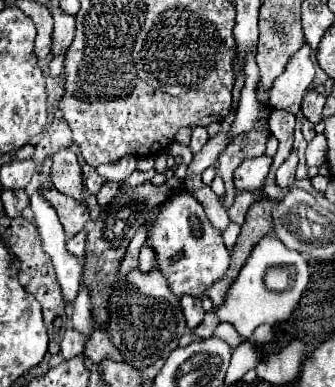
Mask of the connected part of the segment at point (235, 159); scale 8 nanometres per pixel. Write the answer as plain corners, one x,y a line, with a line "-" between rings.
261,128
261,130
251,130
245,132
241,136
237,136
221,154
219,158
219,166
217,172
221,174
223,182
225,182
225,196
219,198
219,204
229,212
229,208
235,202
235,194
237,188
233,184
233,172
237,170
237,166
245,160
245,158
257,158
263,156
265,152
265,140
269,136
269,128

